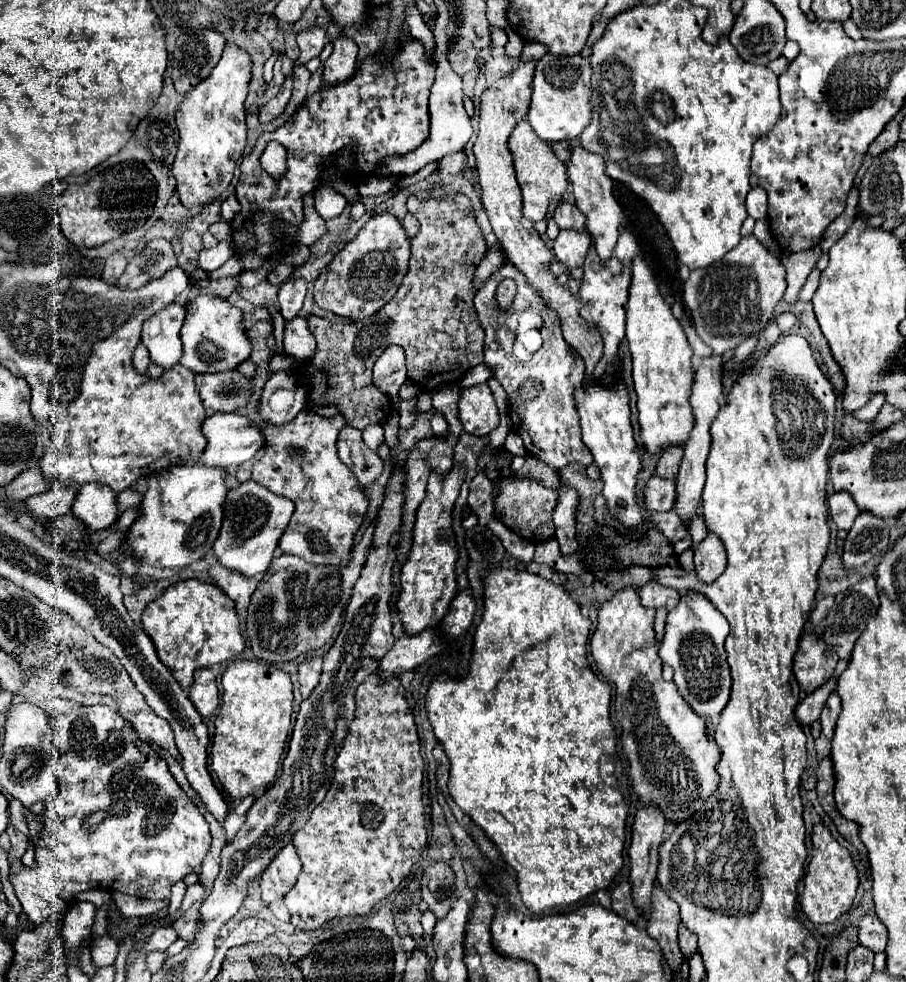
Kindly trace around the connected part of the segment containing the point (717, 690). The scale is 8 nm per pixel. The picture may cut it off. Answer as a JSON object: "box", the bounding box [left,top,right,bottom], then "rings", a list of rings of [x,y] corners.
{"box":[659,592,731,718],"rings":[[[687,592],[681,602],[669,612],[665,622],[665,636],[661,640],[659,656],[675,670],[675,684],[681,696],[703,718],[717,718],[731,694],[731,674],[723,642],[729,634],[725,616],[701,592]]]}

